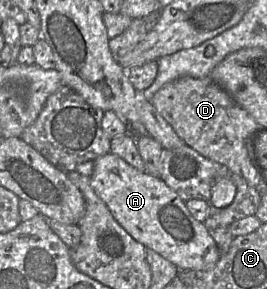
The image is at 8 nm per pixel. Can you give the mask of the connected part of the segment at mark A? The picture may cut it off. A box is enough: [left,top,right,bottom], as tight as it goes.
[90,152,221,271]

